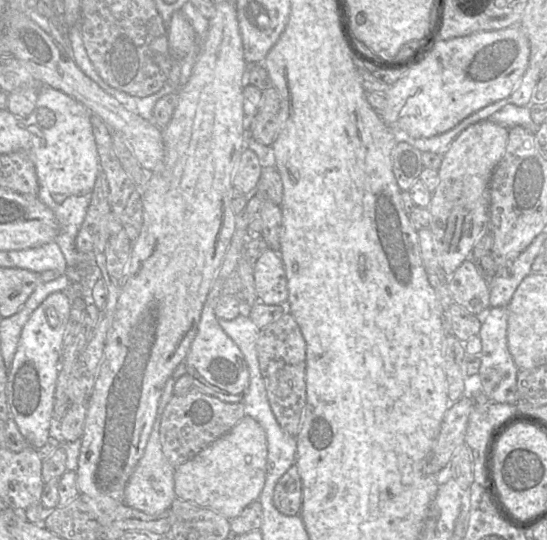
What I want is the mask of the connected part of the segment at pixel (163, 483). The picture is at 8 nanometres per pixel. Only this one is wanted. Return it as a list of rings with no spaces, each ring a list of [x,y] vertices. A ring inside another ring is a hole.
[[[182,362],[177,366],[173,375],[168,379],[160,399],[156,420],[145,447],[144,454],[138,462],[125,487],[123,503],[146,514],[160,514],[168,510],[171,507],[173,501],[177,498],[175,493],[175,468],[169,463],[162,451],[160,442],[160,427],[164,410],[174,396],[175,383],[181,376],[185,375],[186,373],[187,365],[185,362]]]

